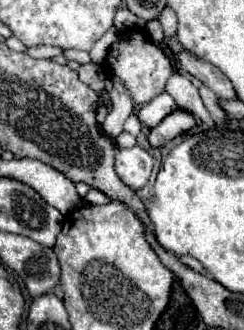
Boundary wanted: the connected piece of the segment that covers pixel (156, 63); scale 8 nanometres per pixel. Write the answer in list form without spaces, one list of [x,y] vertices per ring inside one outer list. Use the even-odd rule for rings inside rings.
[[[134,30],[134,32],[124,32],[120,36],[120,42],[110,46],[110,52],[106,56],[106,64],[108,64],[108,72],[116,74],[122,84],[126,86],[126,90],[132,94],[134,104],[146,104],[150,102],[154,96],[158,96],[160,92],[164,92],[166,80],[172,76],[172,64],[166,58],[166,54],[154,46],[144,32]]]

